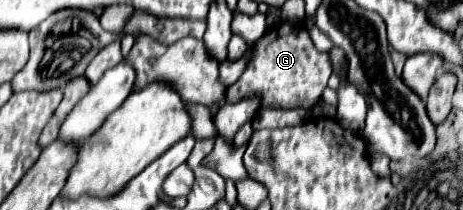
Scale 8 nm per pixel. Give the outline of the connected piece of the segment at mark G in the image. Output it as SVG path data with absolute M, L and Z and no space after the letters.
M278 23L278 25L272 25L258 39L242 77L232 87L228 87L226 99L232 103L238 103L240 99L244 99L252 93L260 93L262 107L310 109L310 107L314 107L316 99L320 99L330 75L332 75L330 55L316 51L306 27Z

